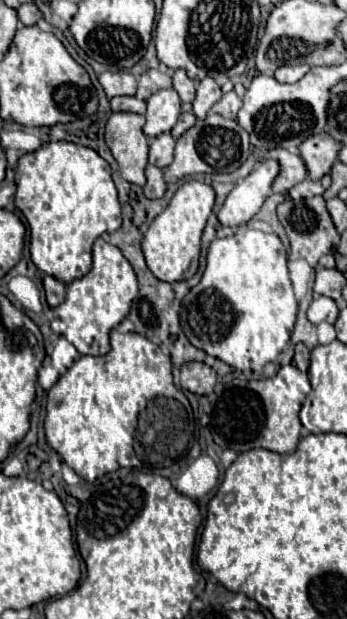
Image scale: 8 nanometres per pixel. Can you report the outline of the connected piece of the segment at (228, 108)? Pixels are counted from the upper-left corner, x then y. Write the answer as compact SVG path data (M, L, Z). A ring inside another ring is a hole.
M227 92L227 94L223 94L223 98L213 106L213 112L221 114L223 118L235 120L239 108L241 108L241 98L239 98L235 92Z

